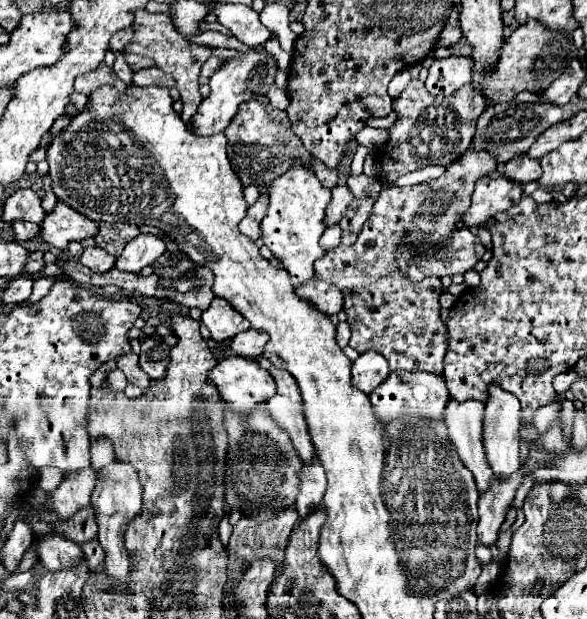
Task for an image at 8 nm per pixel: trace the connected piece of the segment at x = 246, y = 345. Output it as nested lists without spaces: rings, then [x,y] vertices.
[[[248,329],[244,333],[238,333],[234,339],[232,339],[232,351],[236,355],[242,355],[242,357],[250,357],[250,359],[256,359],[258,355],[262,355],[262,349],[266,345],[268,337],[266,333],[262,331],[256,331],[256,329]]]

